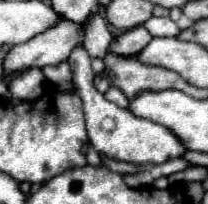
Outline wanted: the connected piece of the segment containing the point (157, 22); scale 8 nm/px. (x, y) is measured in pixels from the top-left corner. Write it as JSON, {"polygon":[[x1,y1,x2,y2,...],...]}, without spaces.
{"polygon":[[149,18,143,26,151,32,151,36,179,36,181,32,171,18]]}

